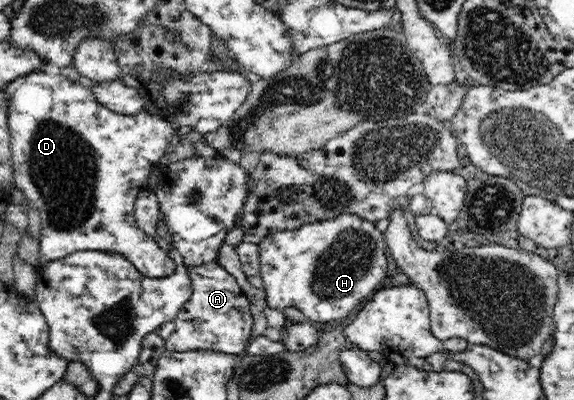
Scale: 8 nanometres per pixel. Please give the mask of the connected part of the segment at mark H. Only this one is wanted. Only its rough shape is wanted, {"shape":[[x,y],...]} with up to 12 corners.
{"shape":[[355,213],[257,244],[267,306],[315,325],[379,290],[386,236]]}

